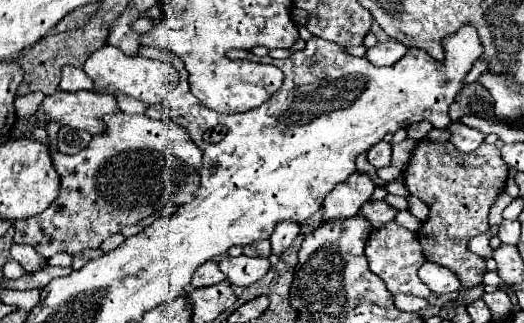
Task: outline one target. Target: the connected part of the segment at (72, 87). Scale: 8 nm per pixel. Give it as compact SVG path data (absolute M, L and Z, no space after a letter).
M63 66L61 70L61 84L59 88L61 90L67 90L67 92L77 92L77 90L93 90L93 82L87 78L87 74L77 68L77 66Z

